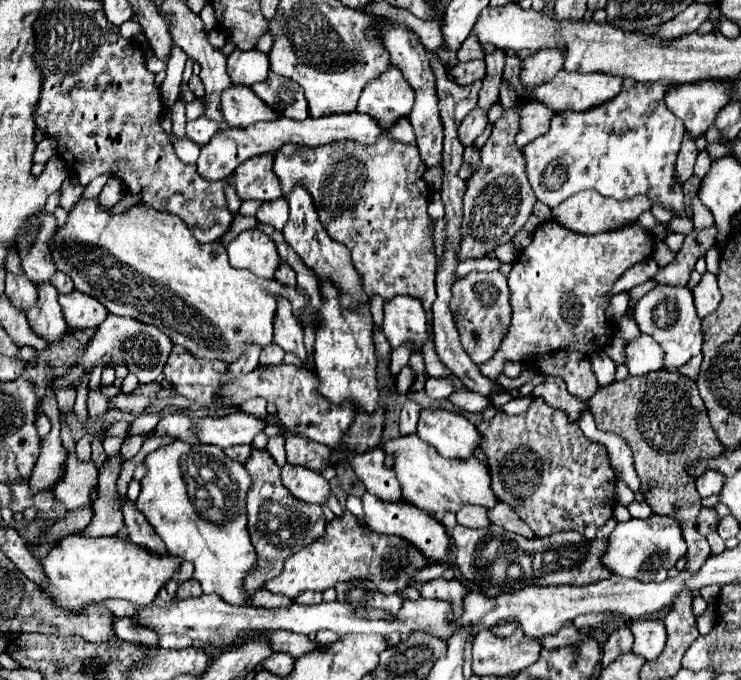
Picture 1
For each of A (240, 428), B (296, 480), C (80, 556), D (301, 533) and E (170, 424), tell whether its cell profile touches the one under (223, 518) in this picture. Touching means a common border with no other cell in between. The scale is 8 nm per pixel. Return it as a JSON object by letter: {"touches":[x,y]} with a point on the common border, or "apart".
{"A":{"touches":[212,445]},"B":"apart","C":{"touches":[176,554]},"D":{"touches":[248,530]},"E":{"touches":[186,441]}}

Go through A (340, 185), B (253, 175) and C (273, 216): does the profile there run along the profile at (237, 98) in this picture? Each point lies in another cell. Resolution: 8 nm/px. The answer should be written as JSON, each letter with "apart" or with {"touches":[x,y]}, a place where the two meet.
{"A":"apart","B":"apart","C":"apart"}

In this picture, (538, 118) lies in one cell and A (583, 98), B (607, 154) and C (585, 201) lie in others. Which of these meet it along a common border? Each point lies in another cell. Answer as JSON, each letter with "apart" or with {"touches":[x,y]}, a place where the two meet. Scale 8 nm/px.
{"A":{"touches":[541,104]},"B":{"touches":[543,133]},"C":"apart"}

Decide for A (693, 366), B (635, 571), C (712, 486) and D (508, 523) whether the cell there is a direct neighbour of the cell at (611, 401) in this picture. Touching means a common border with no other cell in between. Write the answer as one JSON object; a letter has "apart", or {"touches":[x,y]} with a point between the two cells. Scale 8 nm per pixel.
{"A":{"touches":[686,375]},"B":{"touches":[680,527]},"C":{"touches":[697,489]},"D":"apart"}

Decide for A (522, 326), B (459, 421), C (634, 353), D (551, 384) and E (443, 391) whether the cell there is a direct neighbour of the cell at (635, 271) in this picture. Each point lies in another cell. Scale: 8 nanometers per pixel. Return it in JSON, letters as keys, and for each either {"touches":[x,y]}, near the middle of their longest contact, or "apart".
{"A":{"touches":[621,275]},"B":"apart","C":"apart","D":"apart","E":"apart"}

